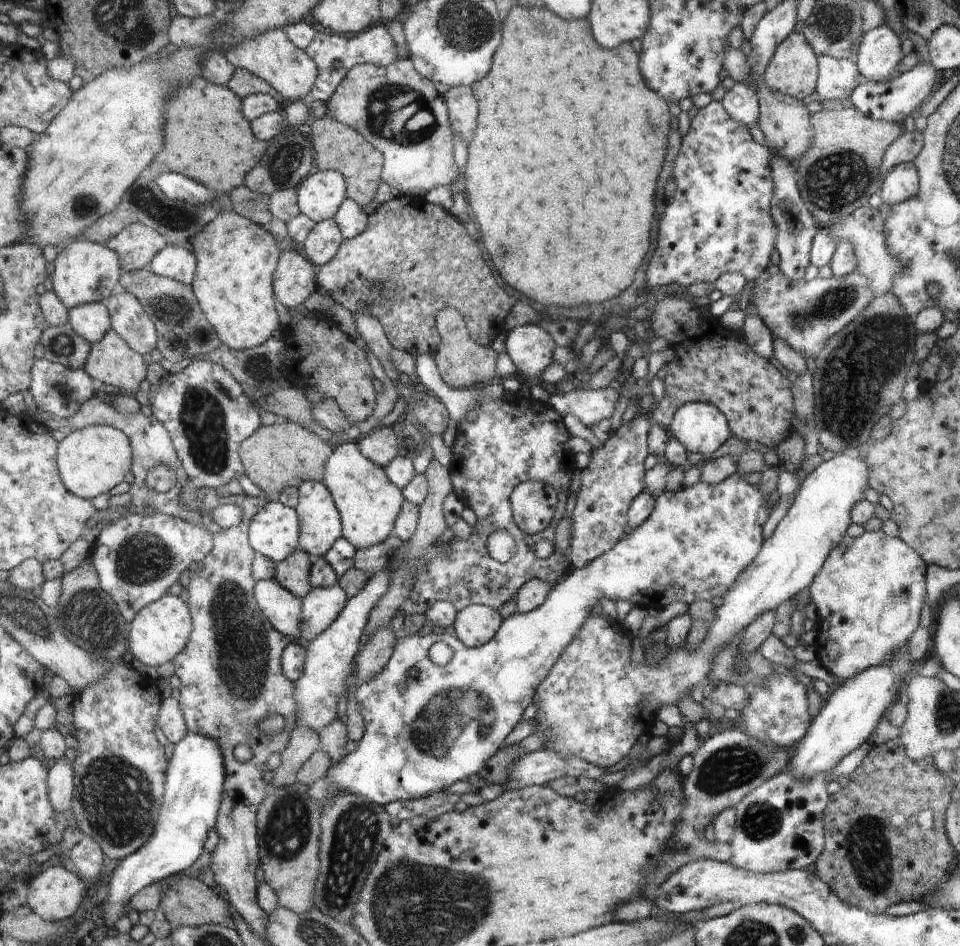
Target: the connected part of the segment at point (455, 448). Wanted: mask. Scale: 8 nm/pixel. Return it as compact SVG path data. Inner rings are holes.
M518 397L514 401L502 398L484 398L476 408L472 408L466 418L458 424L456 440L451 447L452 461L448 468L452 490L464 507L471 509L478 519L471 537L451 543L446 550L438 545L430 546L418 562L412 592L399 612L403 616L425 615L432 605L447 601L456 610L467 609L471 605L485 605L498 610L500 606L513 601L519 591L532 579L542 580L551 586L556 578L570 565L566 556L538 559L535 545L541 540L554 542L555 531L565 516L568 486L572 474L578 470L574 452L568 444L570 434L558 411L552 410L548 402L538 403ZM528 480L540 480L552 484L558 494L557 511L548 528L534 535L520 531L513 520L510 494L512 490ZM498 530L506 530L516 540L516 554L509 562L497 562L488 553L488 538Z

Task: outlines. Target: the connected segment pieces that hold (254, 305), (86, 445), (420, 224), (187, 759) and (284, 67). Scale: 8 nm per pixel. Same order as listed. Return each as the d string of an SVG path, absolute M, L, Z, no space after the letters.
M232 210L222 212L195 240L199 273L193 285L201 308L224 345L246 351L263 345L278 328L272 274L280 255L276 240L256 222Z
M88 426L84 430L68 432L59 445L59 468L68 490L92 500L110 493L125 482L133 472L135 455L131 439L122 430L112 426Z
M401 194L384 202L369 216L369 228L355 238L344 239L328 264L320 266L320 288L335 303L350 310L352 314L372 314L383 327L392 348L414 357L428 352L432 355L436 348L436 342L432 344L434 318L436 312L442 312L448 307L455 308L464 318L474 342L484 347L491 346L496 337L507 332L506 316L517 301L512 296L508 298L500 282L497 284L498 288L488 288L488 284L492 284L488 282L488 276L492 276L492 272L482 272L484 258L472 238L473 236L466 234L466 228L440 206L431 205L418 195Z
M190 732L185 740L176 745L168 770L167 798L155 837L138 853L121 862L112 873L108 895L101 904L102 916L108 929L115 928L115 923L128 915L128 906L136 894L156 882L182 875L182 872L200 861L208 842L208 834L219 825L227 776L227 759L218 740Z
M282 29L268 30L256 38L246 38L240 44L232 44L226 59L237 69L248 70L257 78L270 84L279 94L282 104L307 100L318 80L318 64L305 50L296 47Z

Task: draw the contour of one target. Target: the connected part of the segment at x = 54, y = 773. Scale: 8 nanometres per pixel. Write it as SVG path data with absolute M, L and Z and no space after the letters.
M64 758L64 760L57 762L50 769L48 786L52 806L58 812L72 810L76 791L76 768L74 768L74 761L70 762L68 758Z

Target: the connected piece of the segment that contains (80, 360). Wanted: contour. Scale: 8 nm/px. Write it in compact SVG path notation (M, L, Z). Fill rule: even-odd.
M70 324L48 326L42 343L47 360L76 370L86 368L88 356L92 352L92 344L82 338Z

